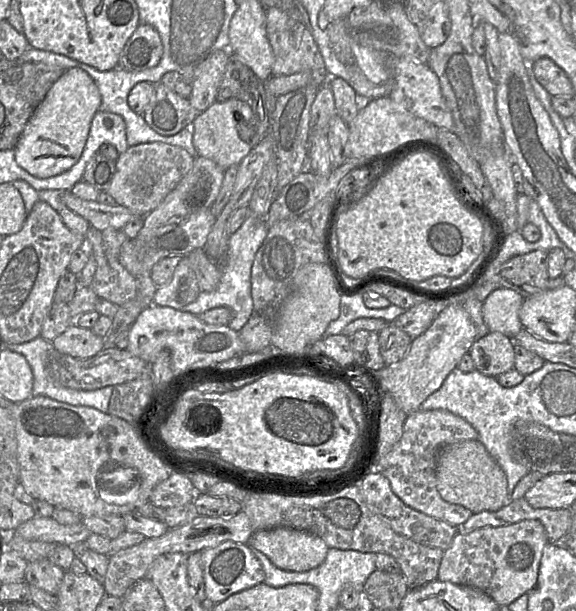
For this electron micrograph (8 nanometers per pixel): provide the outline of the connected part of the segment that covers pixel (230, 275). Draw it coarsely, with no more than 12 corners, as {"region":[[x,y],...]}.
{"region":[[250,212],[230,236],[216,289],[182,310],[227,307],[239,332],[252,314],[251,267],[266,218]]}

